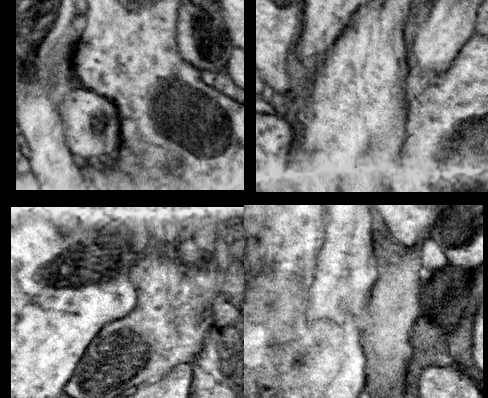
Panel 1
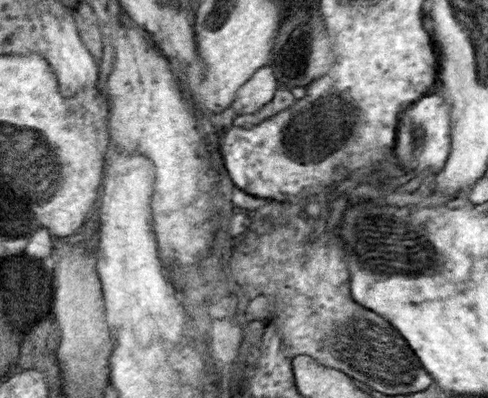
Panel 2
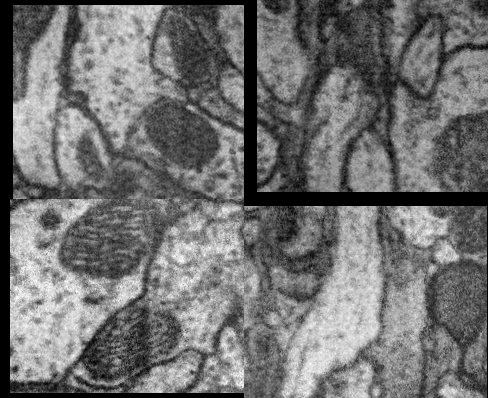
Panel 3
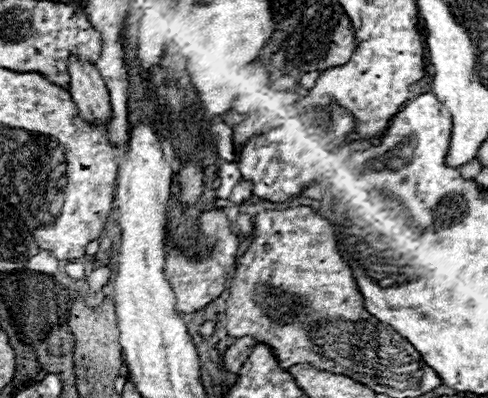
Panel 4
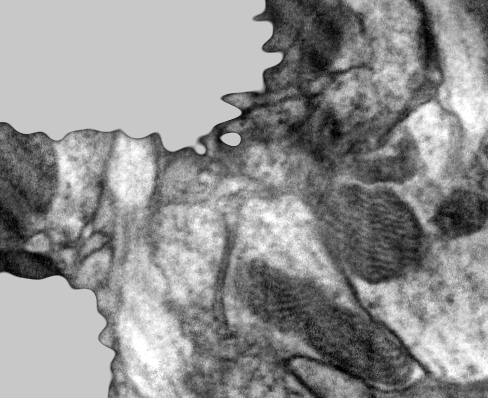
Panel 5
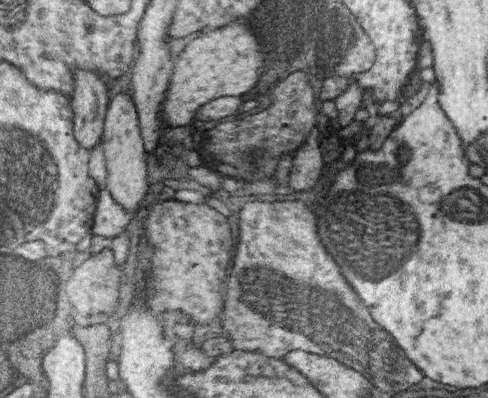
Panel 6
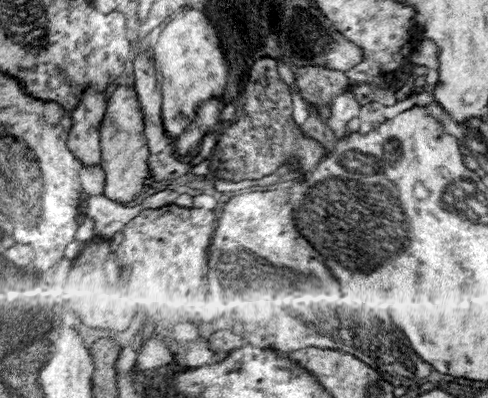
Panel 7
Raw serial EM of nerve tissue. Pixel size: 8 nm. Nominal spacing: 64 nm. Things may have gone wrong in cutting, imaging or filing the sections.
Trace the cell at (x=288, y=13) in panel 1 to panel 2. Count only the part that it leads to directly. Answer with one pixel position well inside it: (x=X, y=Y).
(x=235, y=31)

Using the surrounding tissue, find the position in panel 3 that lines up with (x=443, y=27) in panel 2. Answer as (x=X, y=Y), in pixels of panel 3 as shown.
(x=56, y=41)

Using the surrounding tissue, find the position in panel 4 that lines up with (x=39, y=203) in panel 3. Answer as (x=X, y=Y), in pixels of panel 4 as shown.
(x=455, y=198)

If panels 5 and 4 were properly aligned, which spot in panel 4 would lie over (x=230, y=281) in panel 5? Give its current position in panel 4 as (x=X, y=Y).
(x=235, y=292)

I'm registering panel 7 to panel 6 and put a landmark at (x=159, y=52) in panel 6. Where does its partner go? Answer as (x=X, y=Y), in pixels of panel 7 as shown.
(x=147, y=37)

